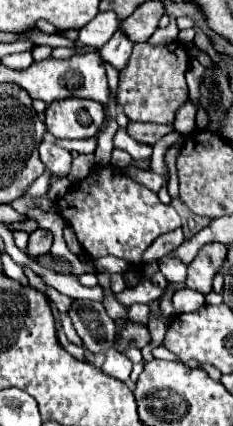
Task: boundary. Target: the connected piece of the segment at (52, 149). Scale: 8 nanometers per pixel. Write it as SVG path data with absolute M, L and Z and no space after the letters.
M47 132L43 142L39 144L39 154L41 154L41 162L47 166L47 170L55 176L69 176L71 172L71 154L63 148L59 148L55 142L55 138Z

